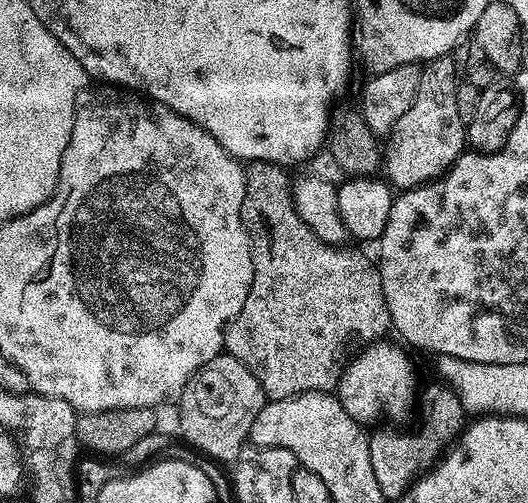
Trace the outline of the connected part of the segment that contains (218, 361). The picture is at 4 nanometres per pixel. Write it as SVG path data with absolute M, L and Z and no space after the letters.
M218 354L216 358L209 360L209 364L199 367L179 395L179 430L189 445L200 450L200 455L213 458L220 464L234 463L248 441L253 420L257 420L257 412L261 412L264 401L265 395L257 376L253 376L253 372L249 372L249 368L245 368L245 364L241 364L241 360L237 360L232 354Z

